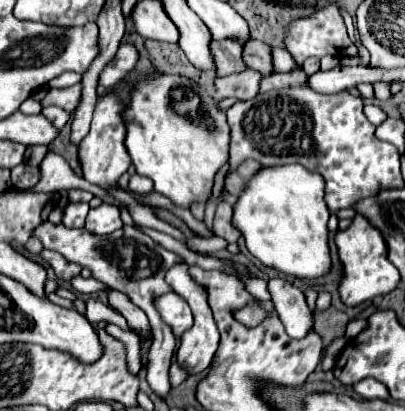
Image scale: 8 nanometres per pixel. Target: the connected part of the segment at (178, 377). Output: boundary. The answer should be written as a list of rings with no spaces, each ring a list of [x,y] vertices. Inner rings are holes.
[[[173,363],[173,365],[171,365],[169,377],[171,377],[171,385],[173,385],[173,387],[179,387],[179,385],[187,379],[187,375],[189,375],[189,373],[187,373],[183,367],[179,367],[177,363]]]

